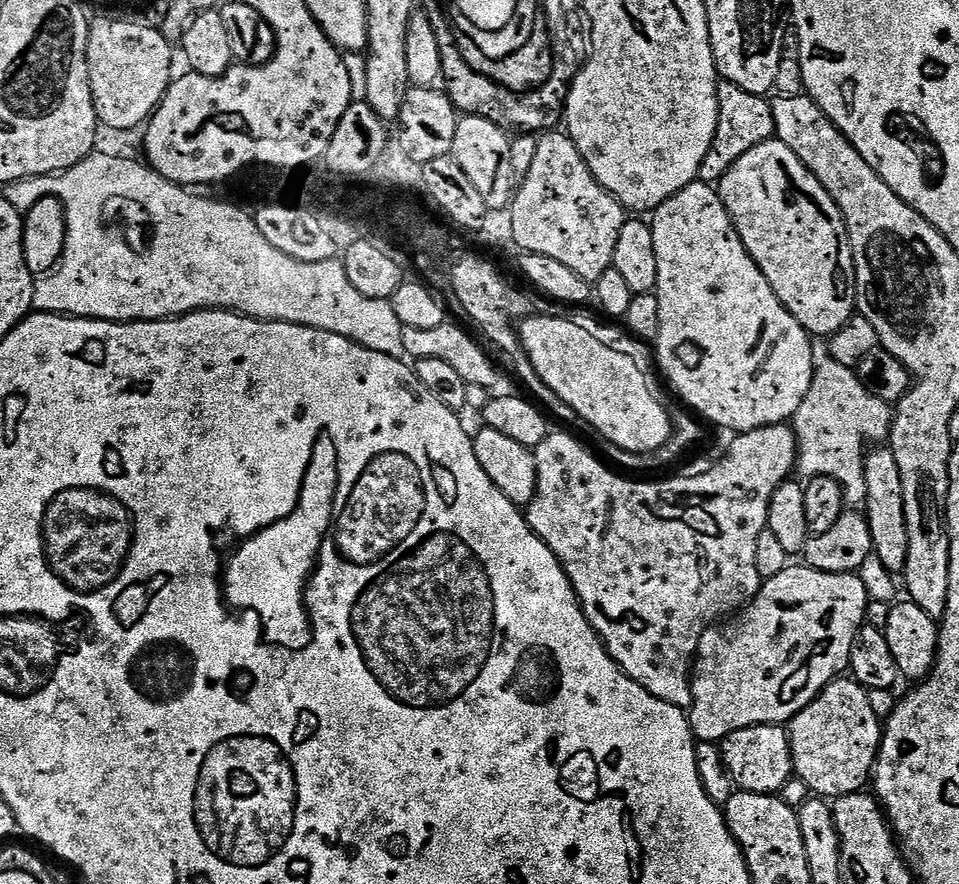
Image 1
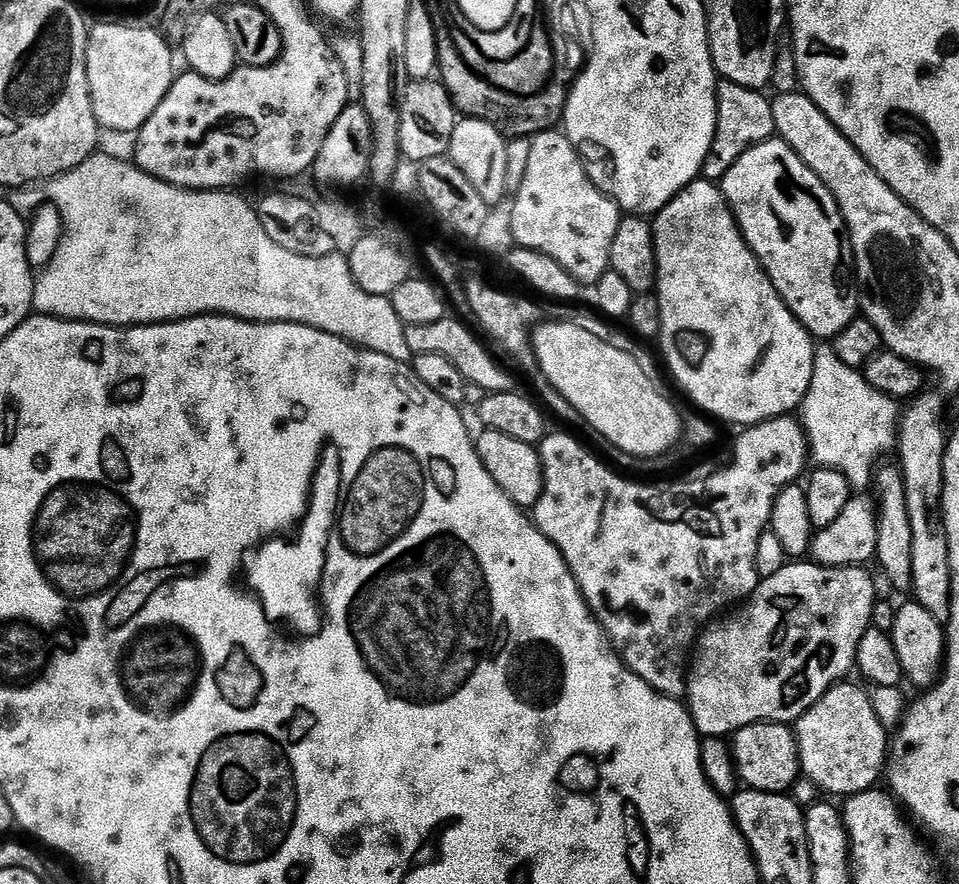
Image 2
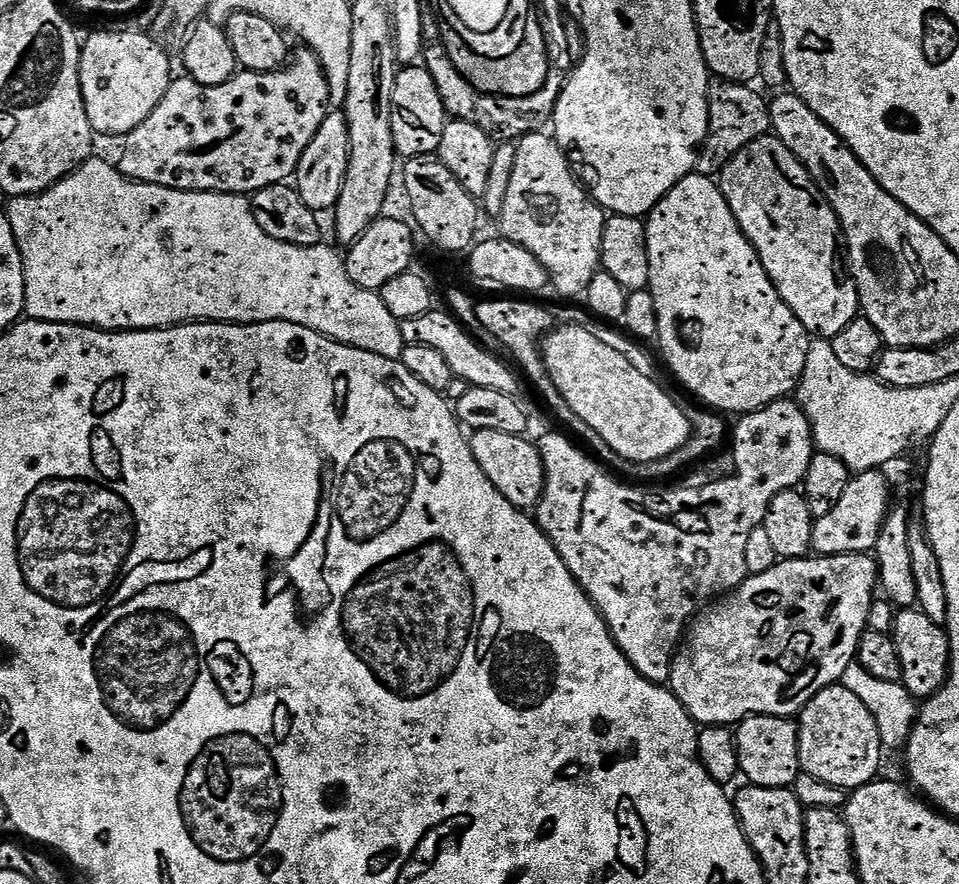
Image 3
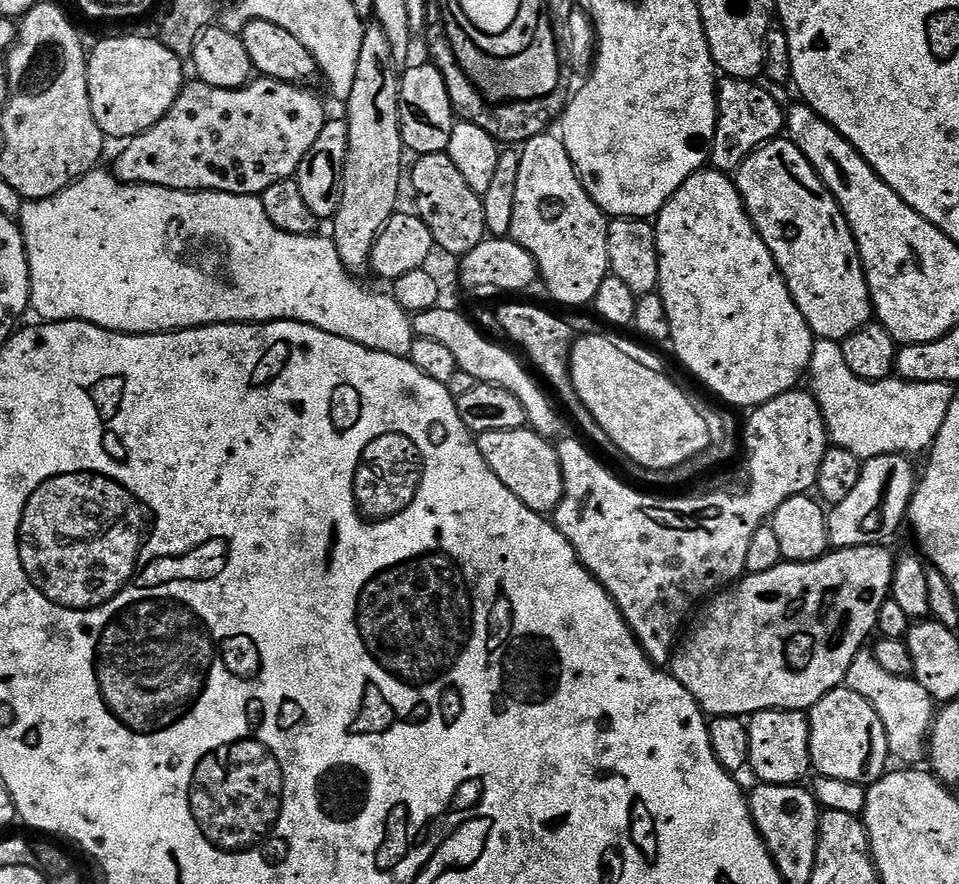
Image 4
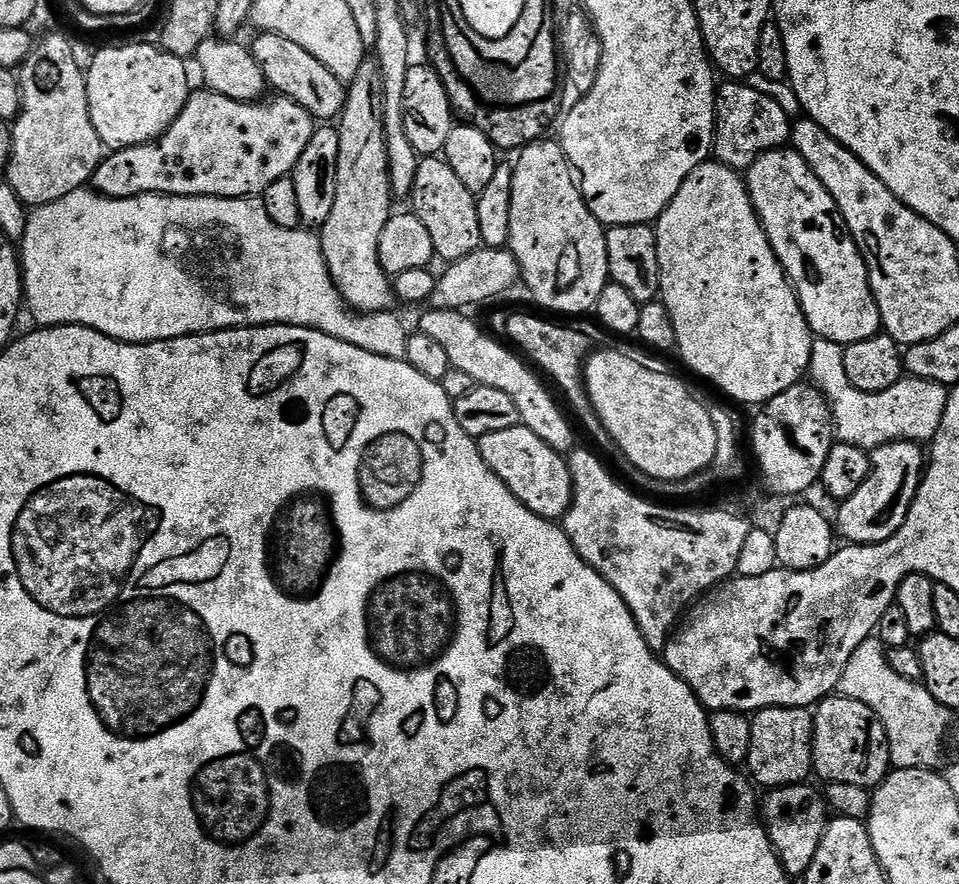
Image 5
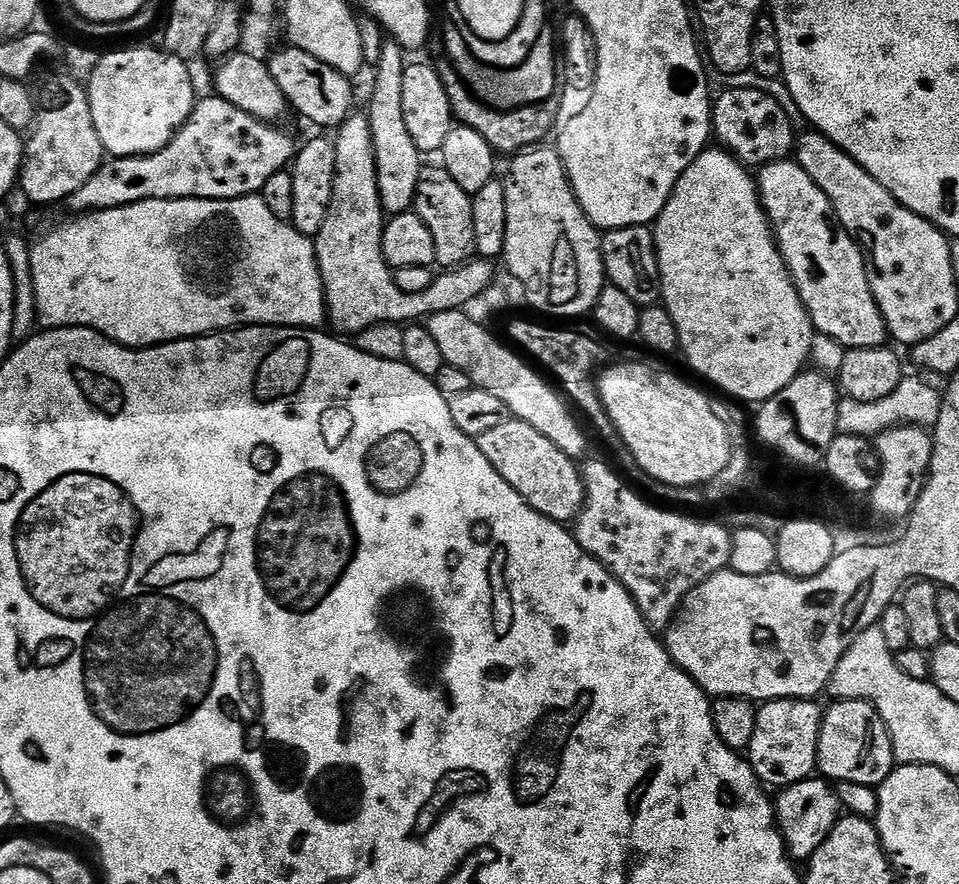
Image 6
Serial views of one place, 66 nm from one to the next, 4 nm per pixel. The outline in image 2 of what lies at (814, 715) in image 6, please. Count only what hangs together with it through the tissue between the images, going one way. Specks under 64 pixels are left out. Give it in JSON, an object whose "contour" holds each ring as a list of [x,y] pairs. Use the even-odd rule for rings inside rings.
{"contour":[[[757,722],[740,728],[734,733],[731,741],[732,757],[736,759],[736,770],[741,781],[744,780],[749,789],[757,792],[787,793],[797,780],[801,779],[800,751],[796,745],[796,733],[787,723],[763,723]]]}

